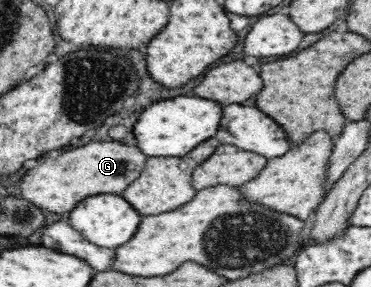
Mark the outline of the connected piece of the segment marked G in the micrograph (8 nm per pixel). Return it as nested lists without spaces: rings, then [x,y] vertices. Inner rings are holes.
[[[91,140],[78,147],[80,149],[62,151],[53,161],[42,155],[43,163],[28,170],[21,179],[19,183],[21,196],[37,208],[68,215],[76,207],[76,203],[86,197],[122,194],[122,191],[142,173],[148,159],[148,156],[144,155],[138,147],[126,147],[126,145],[120,145],[120,142]],[[72,151],[80,151],[80,157],[72,155]],[[72,159],[74,159],[74,165],[72,165]]]

